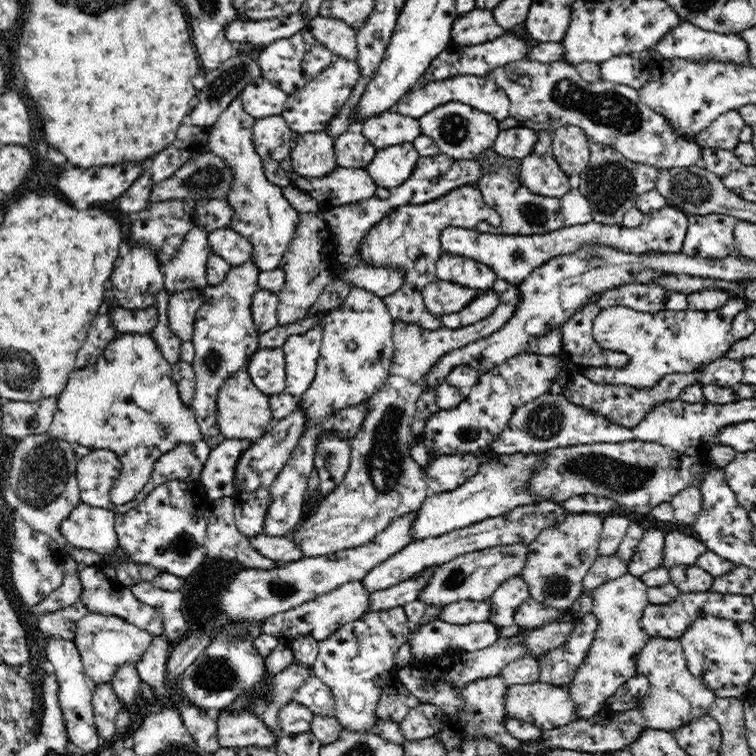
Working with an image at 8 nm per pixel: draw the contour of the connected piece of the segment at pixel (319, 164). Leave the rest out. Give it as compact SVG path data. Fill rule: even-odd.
M323 132L300 134L291 148L292 169L304 178L322 178L337 167L334 139Z

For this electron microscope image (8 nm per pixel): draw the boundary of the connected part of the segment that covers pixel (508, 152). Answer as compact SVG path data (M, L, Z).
M508 128L499 130L498 140L491 149L500 157L522 160L534 154L536 141L538 141L536 131L530 128Z

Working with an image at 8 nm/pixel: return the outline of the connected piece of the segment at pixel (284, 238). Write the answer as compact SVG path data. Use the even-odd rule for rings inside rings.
M236 96L217 122L208 128L208 150L222 158L234 174L230 190L224 198L234 209L229 228L248 239L253 246L251 260L262 271L274 270L282 264L282 258L295 238L299 215L282 195L280 186L272 184L264 175L262 159L256 153L252 141L255 119L244 111L242 100Z

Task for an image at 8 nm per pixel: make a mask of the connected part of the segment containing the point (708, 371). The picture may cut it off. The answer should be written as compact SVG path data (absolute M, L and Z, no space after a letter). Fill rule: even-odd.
M722 356L712 361L709 365L706 365L704 370L698 374L697 378L698 382L702 385L709 384L733 387L742 381L742 363Z

